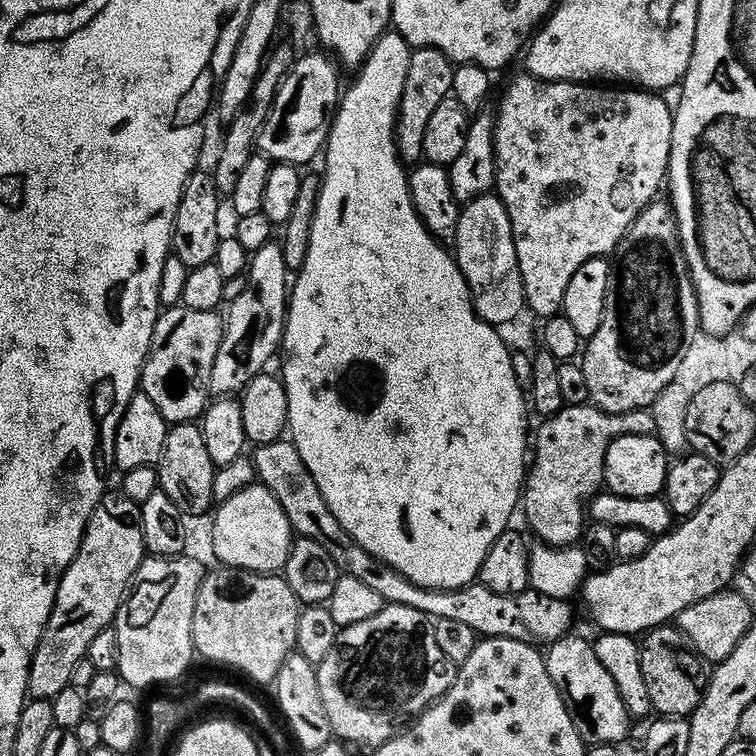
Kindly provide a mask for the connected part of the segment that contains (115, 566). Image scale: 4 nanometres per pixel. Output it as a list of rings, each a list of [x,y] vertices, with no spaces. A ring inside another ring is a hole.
[[[105,491],[86,522],[80,545],[70,562],[70,566],[66,566],[66,570],[58,582],[58,590],[54,598],[54,606],[50,610],[50,618],[42,630],[40,641],[32,655],[28,671],[28,696],[31,699],[51,700],[58,694],[58,690],[71,685],[74,666],[78,666],[78,662],[87,657],[90,641],[103,628],[109,627],[115,621],[116,612],[126,599],[132,577],[135,576],[138,566],[145,558],[144,535],[140,525],[140,505],[135,504],[130,498],[126,498],[126,494],[122,491]]]

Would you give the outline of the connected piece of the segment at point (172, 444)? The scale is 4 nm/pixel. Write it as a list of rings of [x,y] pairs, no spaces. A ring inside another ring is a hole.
[[[185,422],[169,427],[158,465],[158,488],[167,494],[170,502],[174,502],[174,506],[178,506],[185,517],[200,516],[208,507],[213,507],[212,491],[216,469],[216,464],[210,462],[206,442],[202,442],[199,423]]]

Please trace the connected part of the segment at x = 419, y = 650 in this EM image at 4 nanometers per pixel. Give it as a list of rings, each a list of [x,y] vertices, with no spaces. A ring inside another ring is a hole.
[[[385,604],[382,610],[378,610],[378,614],[337,631],[334,646],[330,646],[330,654],[326,654],[326,658],[322,658],[322,662],[316,665],[322,710],[326,710],[326,718],[335,739],[352,746],[385,744],[429,704],[450,690],[456,677],[457,665],[446,658],[446,654],[442,654],[434,639],[432,626],[430,617],[422,614],[422,610],[414,610],[414,606]]]

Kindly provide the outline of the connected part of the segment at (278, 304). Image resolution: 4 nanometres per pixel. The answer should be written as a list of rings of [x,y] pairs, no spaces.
[[[269,242],[262,246],[262,250],[251,253],[246,275],[248,281],[245,289],[238,298],[227,305],[226,315],[223,317],[224,337],[218,346],[218,354],[214,354],[214,366],[210,366],[210,382],[208,383],[209,393],[216,398],[228,398],[233,394],[244,391],[244,387],[250,382],[250,378],[257,376],[259,372],[265,371],[269,367],[268,359],[272,355],[277,355],[284,338],[284,314],[288,306],[288,293],[290,291],[289,277],[284,274],[289,271],[286,262],[283,261],[283,250],[276,242]]]

